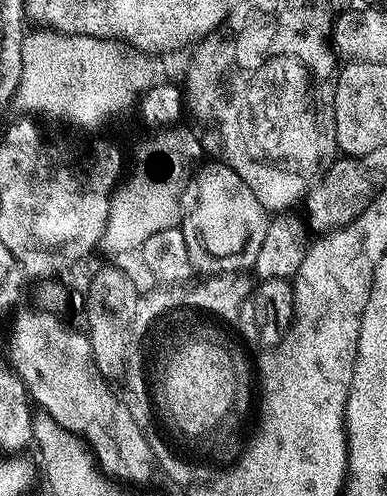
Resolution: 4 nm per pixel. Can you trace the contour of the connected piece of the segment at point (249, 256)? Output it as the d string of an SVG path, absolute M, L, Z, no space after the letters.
M218 161L207 163L209 164L198 172L197 170L194 172L181 193L179 228L186 240L187 253L191 258L194 272L203 277L238 274L243 269L242 266L245 266L245 269L252 268L255 259L258 258L271 217L269 211L259 203L259 199L247 187L247 183L244 183L231 167Z

